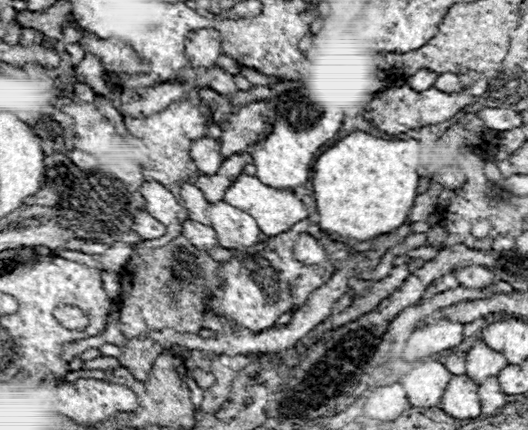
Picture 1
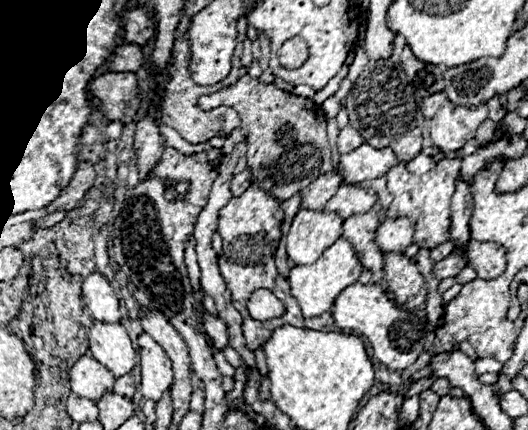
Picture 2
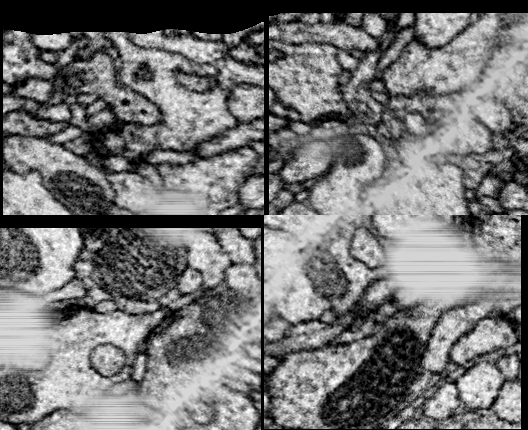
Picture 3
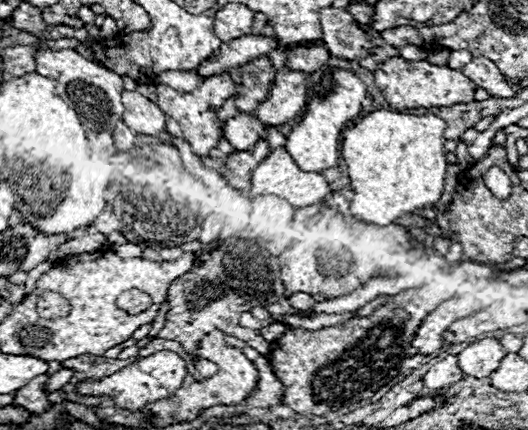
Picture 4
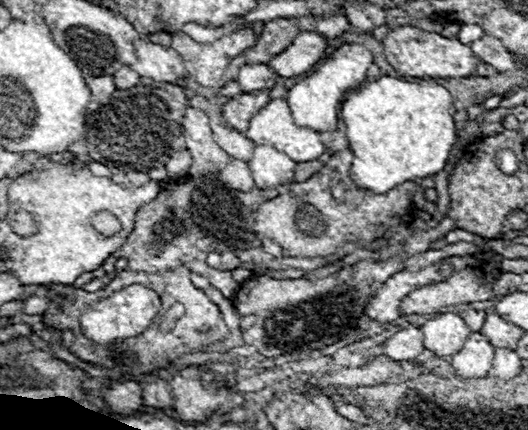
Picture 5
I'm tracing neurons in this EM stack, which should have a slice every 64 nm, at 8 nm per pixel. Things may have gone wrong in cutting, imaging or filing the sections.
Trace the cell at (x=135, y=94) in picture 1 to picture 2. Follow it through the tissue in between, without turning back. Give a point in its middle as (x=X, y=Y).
(x=461, y=204)

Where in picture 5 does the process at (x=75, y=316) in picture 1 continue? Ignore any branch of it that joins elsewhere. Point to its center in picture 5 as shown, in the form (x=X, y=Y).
(x=107, y=224)

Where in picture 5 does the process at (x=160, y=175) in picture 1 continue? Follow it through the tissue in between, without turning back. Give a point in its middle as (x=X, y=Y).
(x=208, y=63)

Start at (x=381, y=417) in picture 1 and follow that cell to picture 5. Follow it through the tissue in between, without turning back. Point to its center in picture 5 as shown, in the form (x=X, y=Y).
(x=404, y=346)

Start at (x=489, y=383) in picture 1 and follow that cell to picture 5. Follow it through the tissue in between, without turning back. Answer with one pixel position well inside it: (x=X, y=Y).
(x=507, y=366)

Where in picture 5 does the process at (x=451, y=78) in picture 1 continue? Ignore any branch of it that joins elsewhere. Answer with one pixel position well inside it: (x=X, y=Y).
(x=489, y=51)

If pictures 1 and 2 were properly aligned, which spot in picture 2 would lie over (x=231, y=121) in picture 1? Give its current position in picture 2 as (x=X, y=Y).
(x=416, y=266)

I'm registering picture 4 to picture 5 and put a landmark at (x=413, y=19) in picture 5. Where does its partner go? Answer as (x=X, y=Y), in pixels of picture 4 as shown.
(x=400, y=48)

